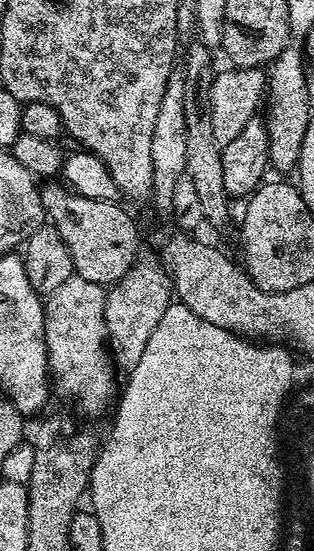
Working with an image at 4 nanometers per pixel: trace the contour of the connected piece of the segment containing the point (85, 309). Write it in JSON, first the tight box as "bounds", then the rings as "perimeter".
{"bounds":[44,275,116,413],"perimeter":[[[75,275],[56,287],[56,291],[52,291],[44,301],[44,335],[53,392],[57,396],[59,393],[66,401],[75,401],[86,413],[98,413],[109,405],[111,408],[116,397],[116,365],[107,348],[104,323],[106,294],[103,286]]]}

